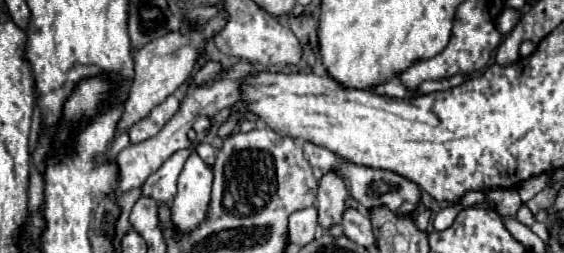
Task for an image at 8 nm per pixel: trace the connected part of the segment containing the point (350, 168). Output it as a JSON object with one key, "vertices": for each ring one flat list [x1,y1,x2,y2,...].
{"vertices":[[305,142,303,152,305,152,307,162,313,168,321,168,323,174,335,172,343,180,347,180,349,182,349,192,351,192,353,200,359,202,367,210,371,210,373,206,387,206,395,216,409,216,409,214,413,214,417,210,417,206,421,202,421,188,413,180,409,180,409,178,405,178,405,176,401,176,397,172,379,170,379,168,367,168,367,166,353,164,353,162,337,156,335,152,327,150,323,146,317,146,313,142]]}

